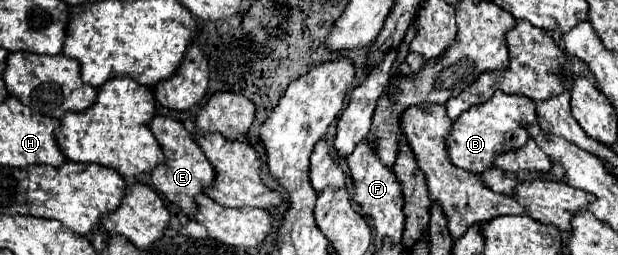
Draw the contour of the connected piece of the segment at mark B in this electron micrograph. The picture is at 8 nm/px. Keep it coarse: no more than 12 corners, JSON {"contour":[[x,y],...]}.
{"contour":[[494,92],[452,124],[452,164],[486,172],[530,140],[534,100]]}

